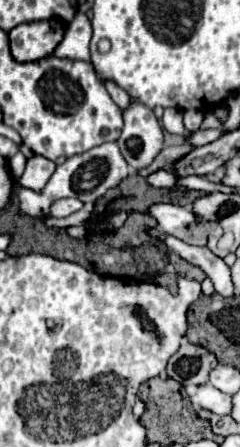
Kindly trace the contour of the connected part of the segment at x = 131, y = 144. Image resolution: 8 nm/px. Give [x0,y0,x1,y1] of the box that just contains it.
[118,100,164,172]

